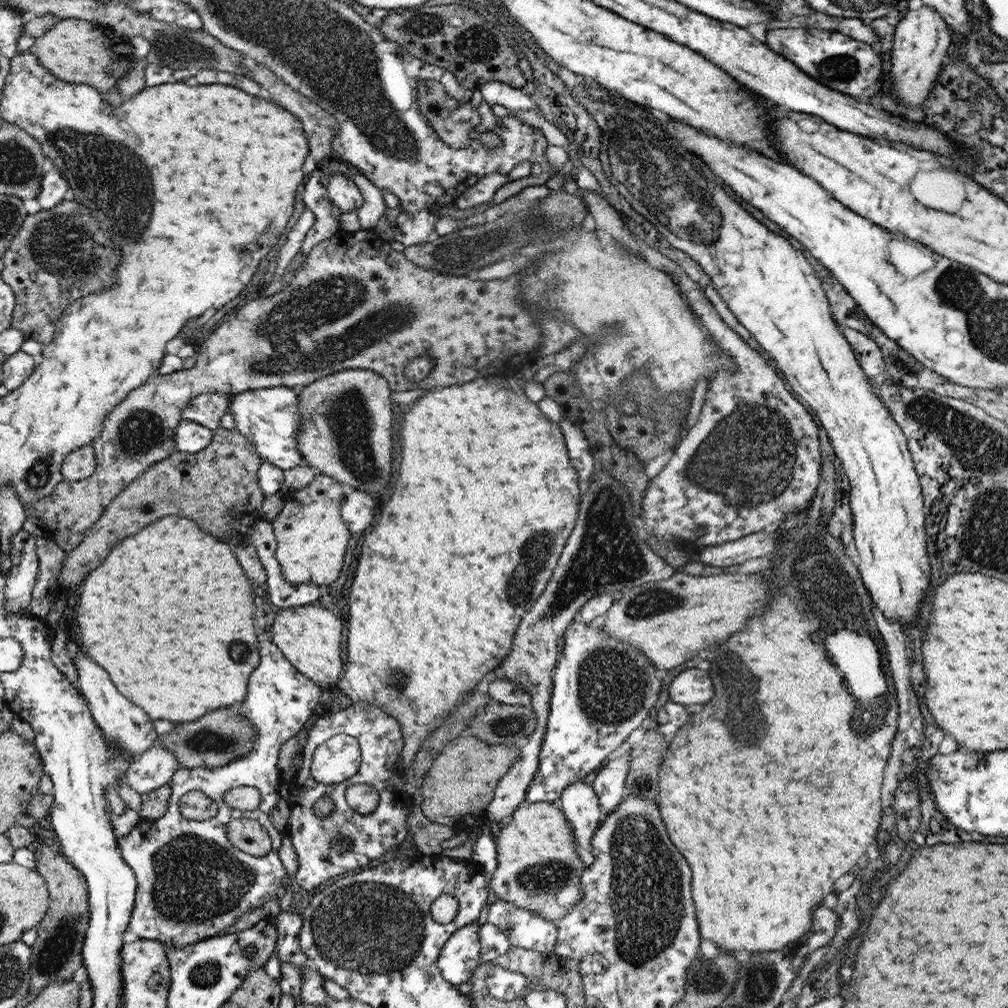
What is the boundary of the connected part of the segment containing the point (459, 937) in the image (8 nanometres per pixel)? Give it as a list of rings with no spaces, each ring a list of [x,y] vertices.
[[[475,921],[459,928],[442,947],[437,963],[442,976],[448,982],[455,985],[462,984],[468,981],[479,967],[480,927]]]

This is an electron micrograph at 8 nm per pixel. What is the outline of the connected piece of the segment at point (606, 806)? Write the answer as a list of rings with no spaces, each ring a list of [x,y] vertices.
[[[630,748],[619,758],[608,761],[598,772],[596,780],[590,784],[596,792],[602,814],[608,816],[620,806],[625,793],[629,789],[626,778],[629,773],[631,759]]]

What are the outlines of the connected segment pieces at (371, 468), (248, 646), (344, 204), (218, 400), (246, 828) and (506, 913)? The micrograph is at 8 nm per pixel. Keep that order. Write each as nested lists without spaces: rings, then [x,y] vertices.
[[[366,369],[343,370],[299,388],[299,413],[303,414],[299,450],[303,453],[305,463],[310,467],[316,466],[321,474],[336,479],[346,488],[355,487],[373,497],[386,492],[386,488],[392,484],[391,392],[383,375]]]
[[[174,515],[161,518],[160,522],[156,520],[150,526],[142,528],[138,534],[120,542],[120,546],[116,546],[116,550],[112,550],[112,554],[108,556],[108,562],[102,562],[83,581],[82,594],[80,594],[78,608],[76,608],[76,612],[78,612],[76,620],[80,626],[82,638],[84,638],[82,640],[84,652],[92,654],[92,658],[110,674],[110,680],[114,682],[118,692],[124,694],[136,706],[140,706],[152,720],[170,720],[174,723],[194,722],[210,710],[237,706],[247,696],[248,678],[260,660],[258,646],[256,646],[256,630],[254,630],[254,620],[252,620],[254,588],[252,588],[250,580],[244,578],[242,574],[244,574],[244,570],[240,568],[230,546],[224,542],[218,542],[214,536],[206,534],[202,528],[196,526],[196,522]]]
[[[341,172],[329,178],[327,195],[331,202],[339,206],[344,213],[354,208],[359,210],[365,201],[357,184]]]
[[[204,393],[195,396],[183,410],[182,420],[189,420],[205,426],[213,432],[220,429],[220,418],[225,414],[231,402],[231,395],[222,393]]]
[[[232,820],[228,823],[228,838],[237,850],[246,851],[256,858],[268,855],[272,848],[269,832],[254,820]]]
[[[497,899],[488,908],[486,924],[494,924],[505,932],[512,947],[554,953],[556,924],[544,920],[544,915],[536,915],[536,912],[520,909],[510,902]]]

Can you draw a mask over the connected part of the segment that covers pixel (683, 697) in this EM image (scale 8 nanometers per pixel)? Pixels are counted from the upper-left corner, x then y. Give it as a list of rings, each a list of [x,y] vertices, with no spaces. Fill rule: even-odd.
[[[688,668],[672,679],[669,693],[669,700],[676,704],[706,704],[714,694],[714,684],[708,672]]]

